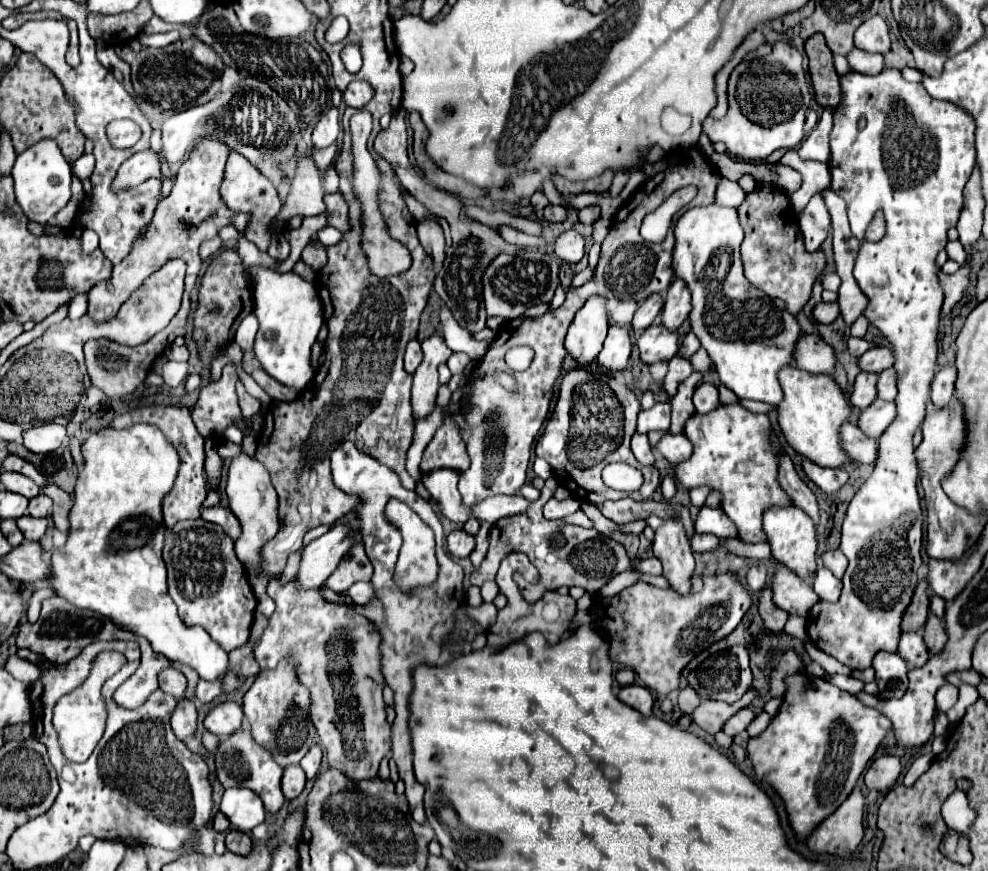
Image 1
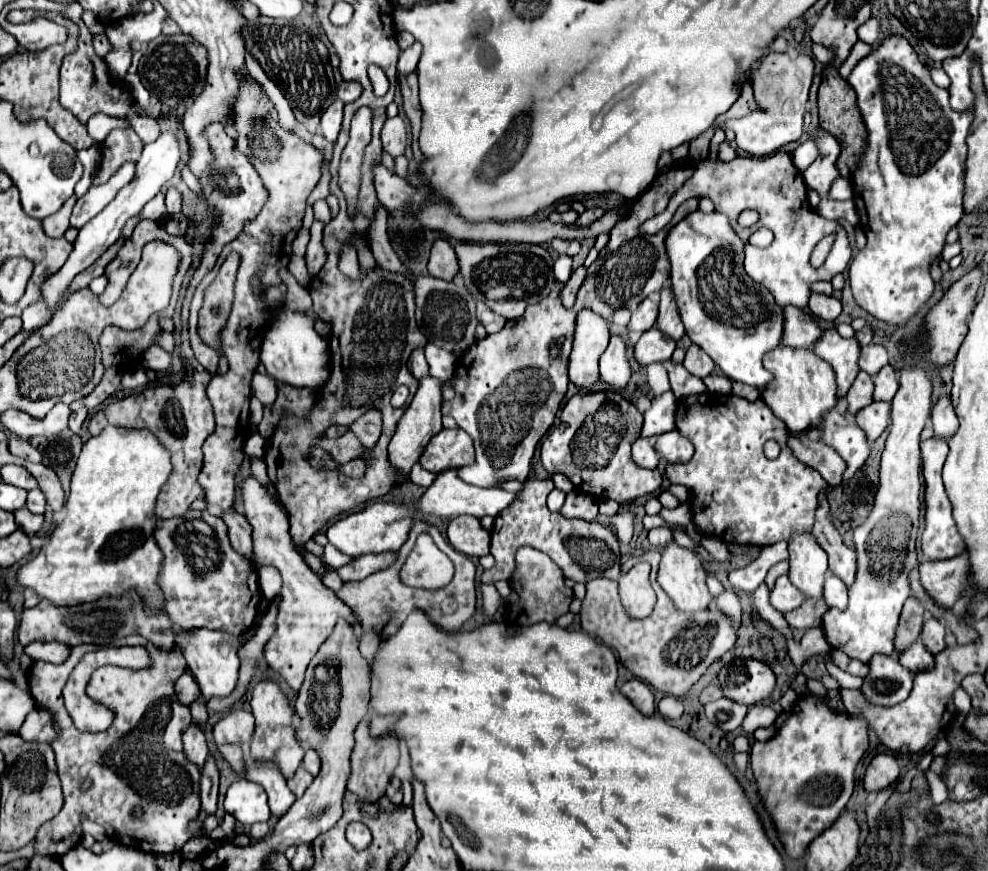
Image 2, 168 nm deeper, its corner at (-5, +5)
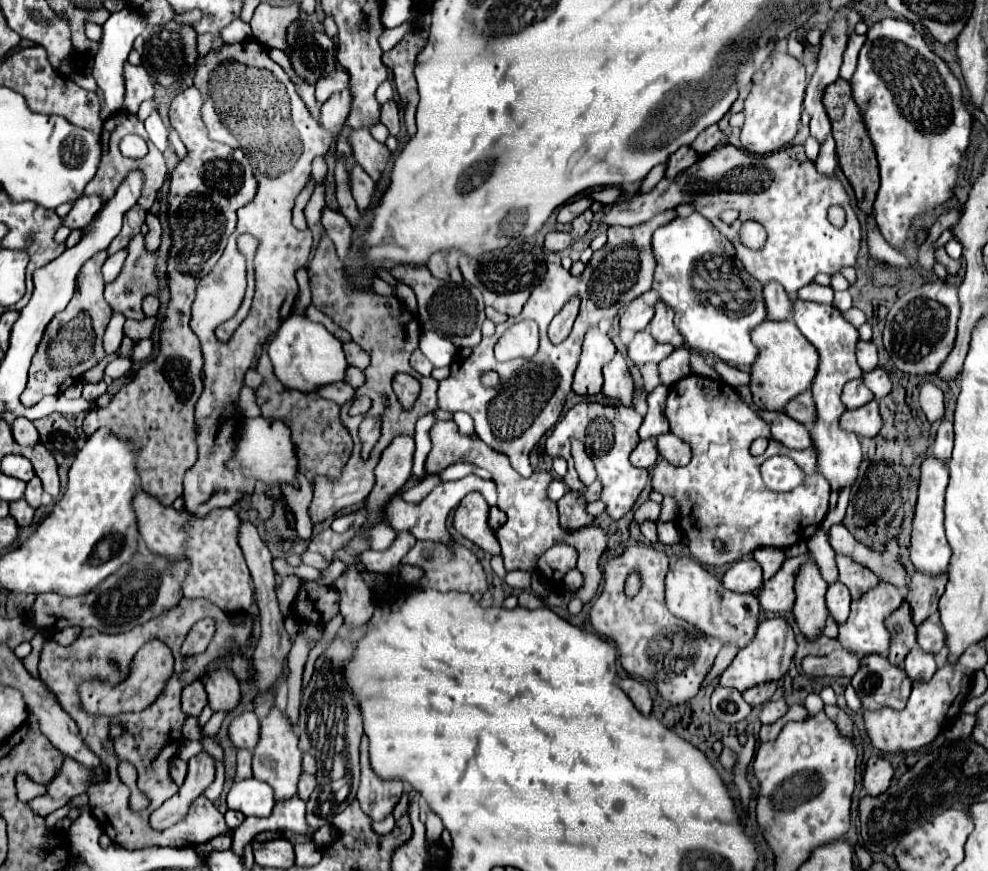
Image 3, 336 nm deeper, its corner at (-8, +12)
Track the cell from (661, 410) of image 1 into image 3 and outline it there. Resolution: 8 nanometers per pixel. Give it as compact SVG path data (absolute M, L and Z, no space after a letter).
M659 385L649 393L649 397L647 397L649 411L643 419L643 425L639 427L641 439L651 439L651 437L657 437L657 435L669 431L669 423L665 419L665 399L667 399L667 395L669 395L669 387L665 387L665 385Z

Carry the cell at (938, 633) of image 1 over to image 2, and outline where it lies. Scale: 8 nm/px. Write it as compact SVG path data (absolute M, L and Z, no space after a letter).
M936 618L926 620L926 622L924 622L924 626L922 626L920 640L924 642L926 650L928 650L930 654L934 654L934 656L936 656L940 650L944 650L944 648L946 648L946 644L944 644L944 626L942 626Z

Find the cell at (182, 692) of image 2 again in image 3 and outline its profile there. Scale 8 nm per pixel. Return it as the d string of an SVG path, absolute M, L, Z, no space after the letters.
M193 681L189 683L183 693L181 693L181 703L183 703L183 711L187 715L195 715L199 717L203 707L207 705L207 693L203 689L203 683L201 681Z

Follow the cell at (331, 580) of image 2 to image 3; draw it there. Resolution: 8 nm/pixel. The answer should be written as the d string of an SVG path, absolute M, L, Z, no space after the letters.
M305 553L303 555L303 563L311 565L311 567L315 567L319 571L325 571L329 567L329 561L323 555L319 555L319 553Z

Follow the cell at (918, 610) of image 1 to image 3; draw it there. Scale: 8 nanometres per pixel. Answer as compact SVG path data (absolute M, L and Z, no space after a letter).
M903 603L897 611L891 613L891 619L887 619L887 629L891 631L889 659L901 667L907 653L917 645L917 627L913 623L909 603Z

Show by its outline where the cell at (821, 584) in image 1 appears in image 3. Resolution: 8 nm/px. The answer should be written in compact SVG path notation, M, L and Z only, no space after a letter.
M835 581L829 585L827 589L827 609L829 615L837 621L843 623L843 619L847 619L849 615L849 603L851 603L851 595L847 591L847 587L841 581Z

